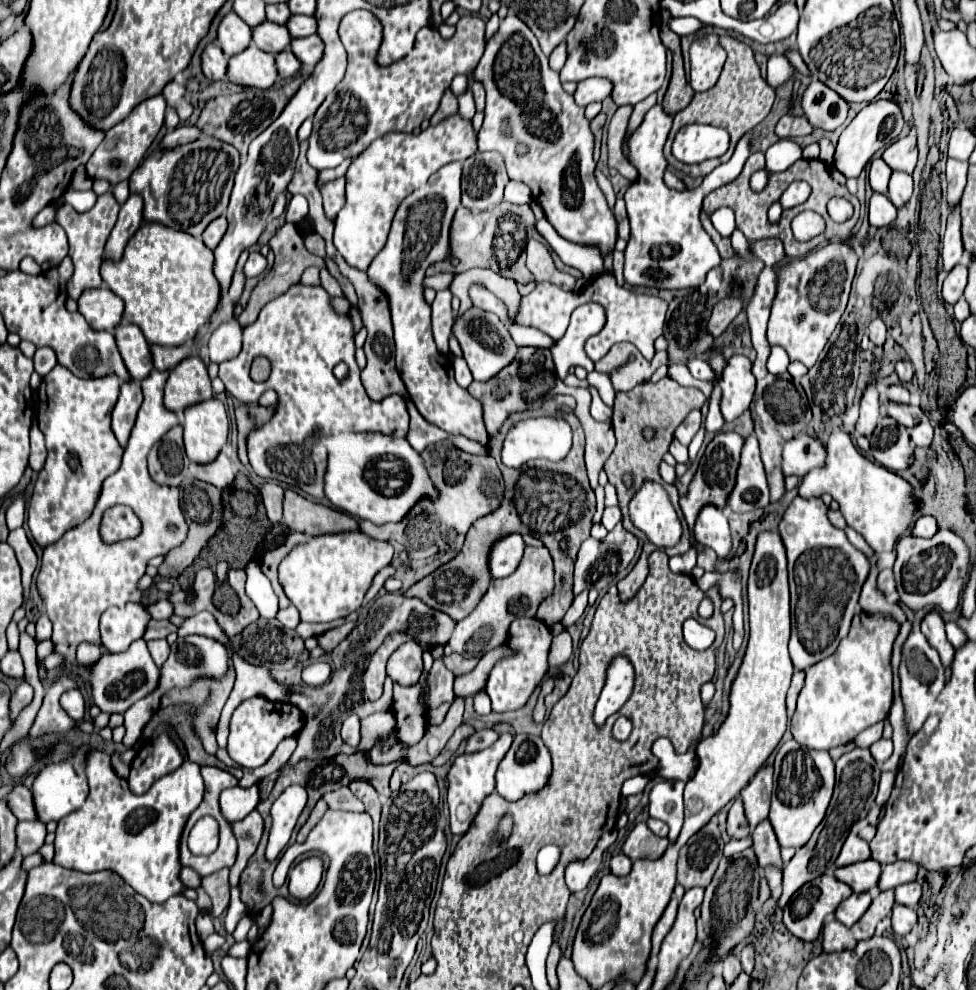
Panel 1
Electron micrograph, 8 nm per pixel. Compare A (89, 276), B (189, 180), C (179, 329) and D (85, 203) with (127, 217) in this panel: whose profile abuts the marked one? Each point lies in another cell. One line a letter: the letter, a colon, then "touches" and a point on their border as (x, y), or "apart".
A: touches (110, 231)
B: touches (142, 204)
C: touches (125, 247)
D: apart

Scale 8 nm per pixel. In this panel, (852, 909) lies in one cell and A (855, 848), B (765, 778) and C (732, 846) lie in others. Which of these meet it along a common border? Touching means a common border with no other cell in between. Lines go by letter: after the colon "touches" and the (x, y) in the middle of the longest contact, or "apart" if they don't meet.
A: apart
B: apart
C: apart

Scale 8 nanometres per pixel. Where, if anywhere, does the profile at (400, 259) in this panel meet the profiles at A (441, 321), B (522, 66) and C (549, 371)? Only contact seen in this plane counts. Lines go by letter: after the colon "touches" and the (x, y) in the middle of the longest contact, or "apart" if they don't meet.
A: touches (433, 335)
B: apart
C: touches (482, 411)

